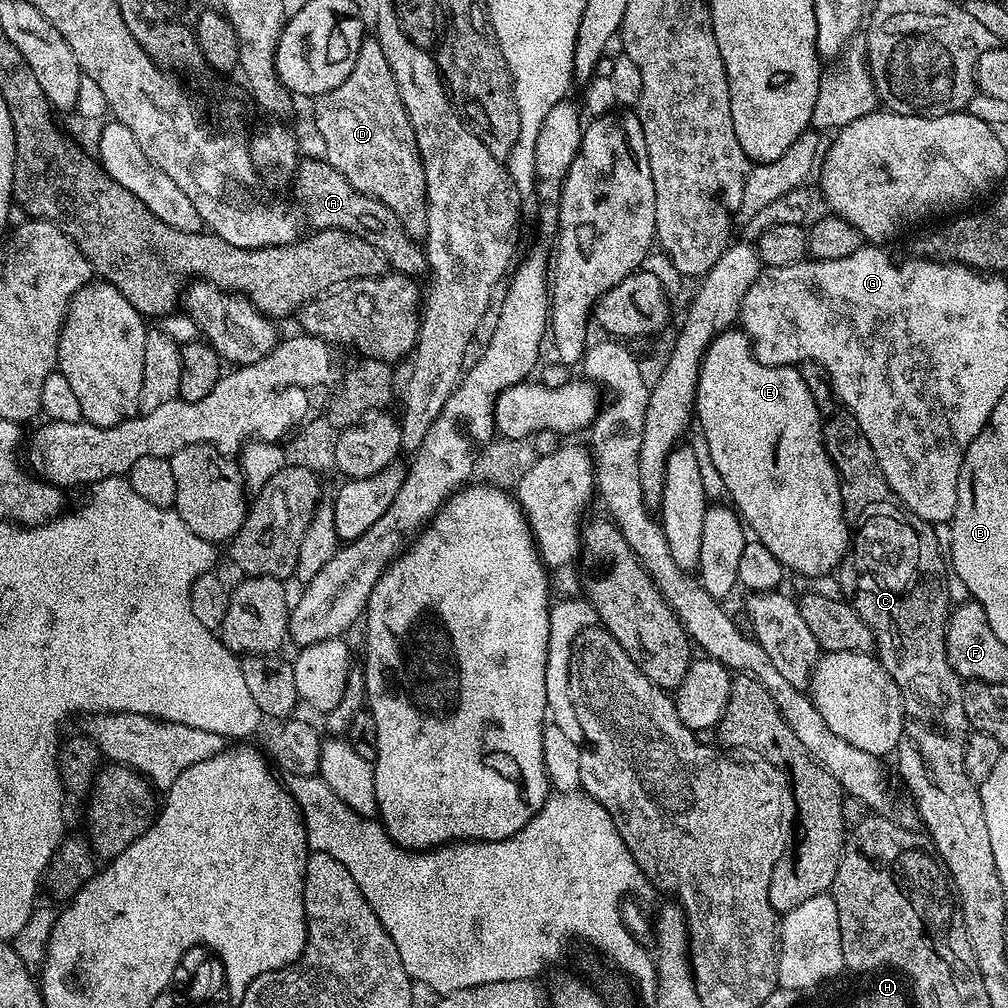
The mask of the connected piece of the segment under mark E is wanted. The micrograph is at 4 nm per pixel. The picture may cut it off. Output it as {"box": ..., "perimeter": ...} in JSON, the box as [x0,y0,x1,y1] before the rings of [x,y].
{"box":[695,330,850,576],"perimeter":[[[740,330],[720,332],[710,342],[710,346],[704,352],[700,360],[700,373],[698,374],[698,390],[696,391],[695,419],[698,421],[699,431],[706,438],[706,446],[710,446],[710,459],[714,462],[718,474],[724,479],[724,491],[731,507],[738,513],[741,521],[750,529],[751,535],[778,558],[778,562],[789,573],[797,572],[800,576],[824,576],[827,572],[835,573],[848,551],[850,533],[848,524],[844,521],[844,499],[840,493],[840,479],[836,468],[830,462],[824,445],[824,433],[822,431],[822,414],[818,406],[814,406],[814,398],[810,398],[810,390],[806,390],[806,382],[802,382],[802,374],[799,367],[785,366],[775,368],[758,362],[752,354],[752,341]]]}

